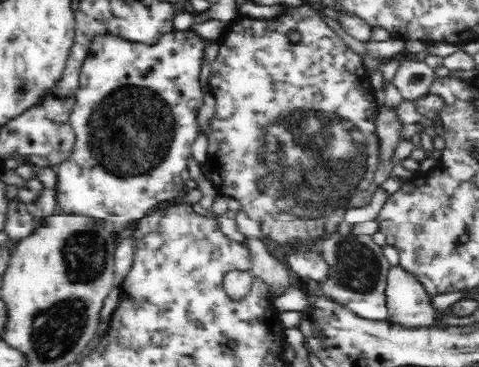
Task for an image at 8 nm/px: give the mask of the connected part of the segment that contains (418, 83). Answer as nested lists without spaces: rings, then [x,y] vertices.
[[[405,61],[397,71],[393,83],[403,96],[403,100],[419,101],[430,95],[432,84],[438,79],[436,71],[424,62]]]

